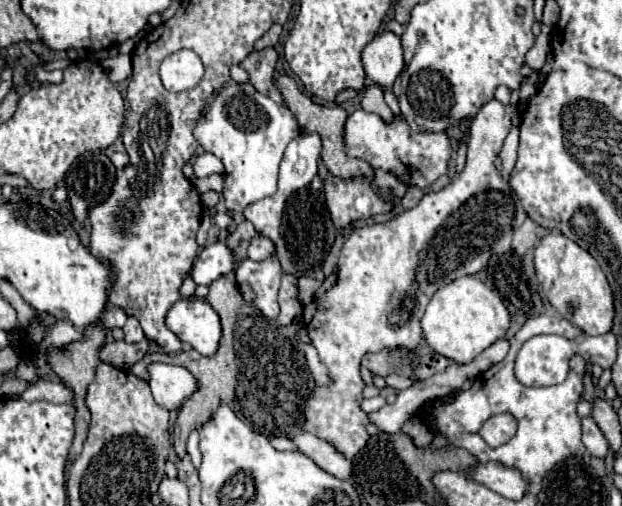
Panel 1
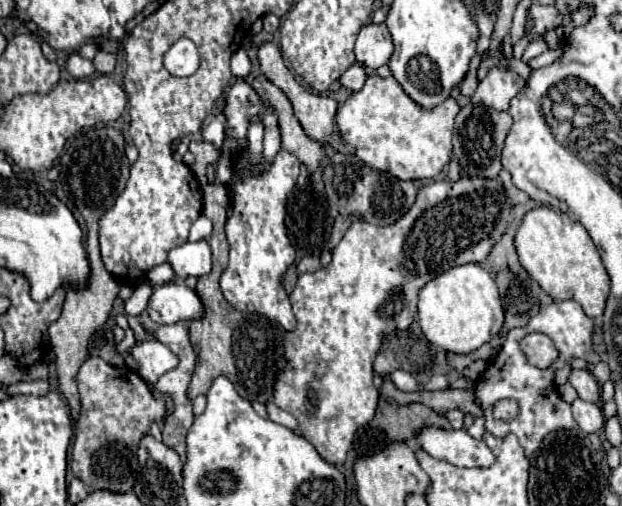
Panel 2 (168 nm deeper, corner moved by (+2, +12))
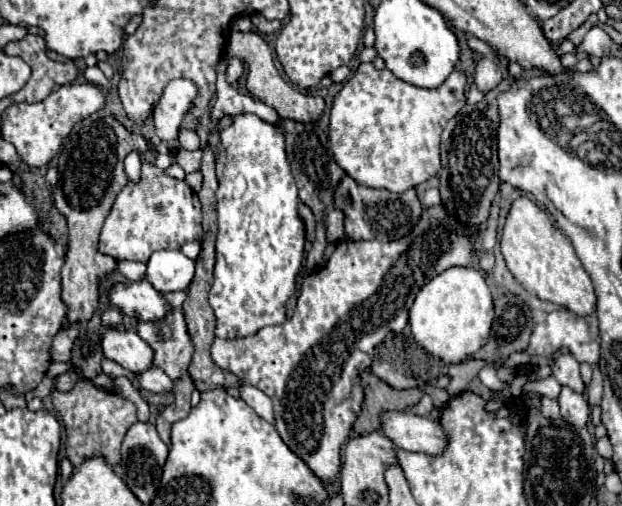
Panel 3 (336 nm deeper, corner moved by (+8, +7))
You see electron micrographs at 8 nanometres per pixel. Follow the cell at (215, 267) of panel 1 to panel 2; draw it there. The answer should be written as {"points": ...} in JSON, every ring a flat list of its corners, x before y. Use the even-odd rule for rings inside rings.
{"points":[[198,240,198,242,186,242,178,248,174,248,168,256,170,266,174,268,178,278,188,278,188,276,206,276,212,268,212,252,208,240]]}

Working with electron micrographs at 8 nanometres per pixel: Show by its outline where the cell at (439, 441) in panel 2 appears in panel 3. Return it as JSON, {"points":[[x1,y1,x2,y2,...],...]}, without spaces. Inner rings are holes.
{"points":[[382,411,380,425,384,435,398,449,436,455,444,451,446,437,438,421,414,415,412,411]]}

